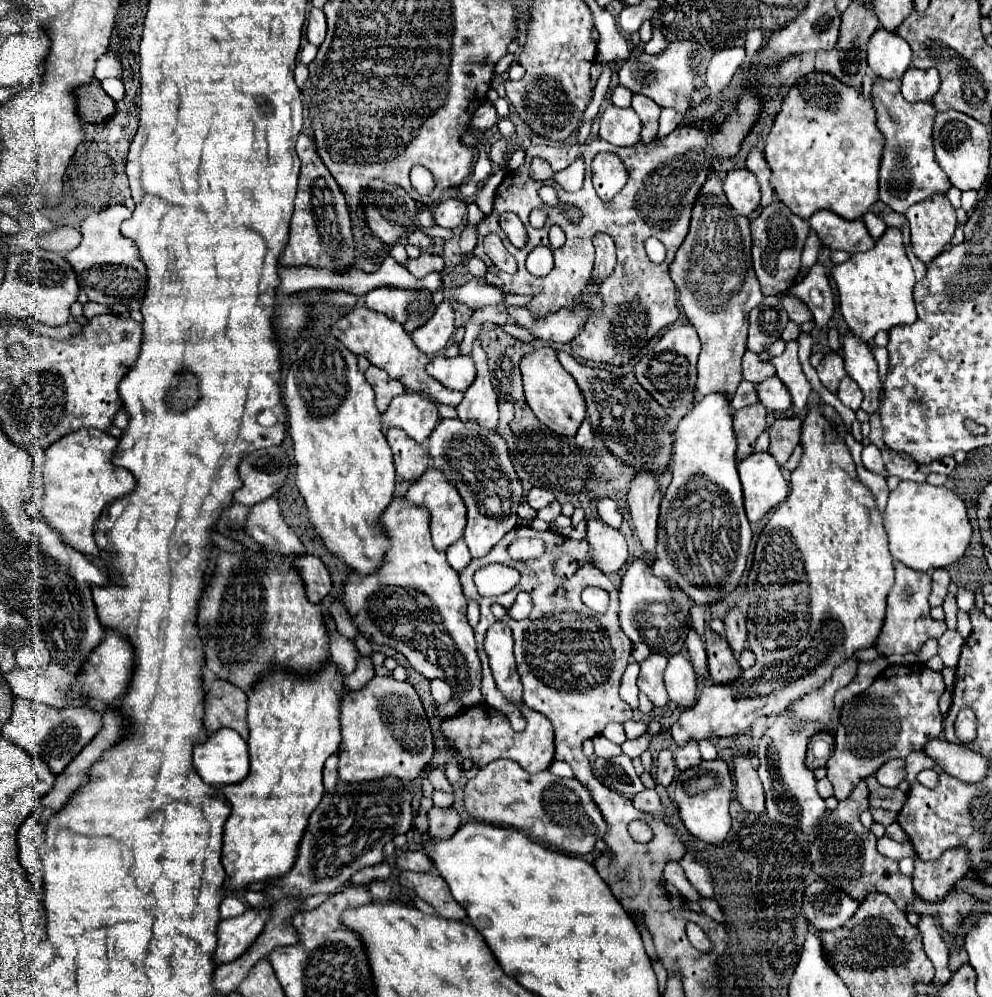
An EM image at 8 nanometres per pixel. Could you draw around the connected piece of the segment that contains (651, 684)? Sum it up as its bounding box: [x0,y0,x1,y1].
[638,653,668,707]

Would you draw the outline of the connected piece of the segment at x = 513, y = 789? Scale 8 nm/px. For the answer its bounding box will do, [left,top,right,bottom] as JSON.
[464,759,608,855]

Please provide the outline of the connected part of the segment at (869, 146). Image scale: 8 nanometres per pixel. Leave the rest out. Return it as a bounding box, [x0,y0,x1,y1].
[764,71,884,219]

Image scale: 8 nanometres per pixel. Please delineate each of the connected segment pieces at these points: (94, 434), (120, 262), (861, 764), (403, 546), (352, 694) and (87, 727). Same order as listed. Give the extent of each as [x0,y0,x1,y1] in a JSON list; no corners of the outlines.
[[26,429,136,557],[66,205,148,305],[826,663,942,801],[332,499,484,707],[338,677,434,783],[2,697,102,775]]

